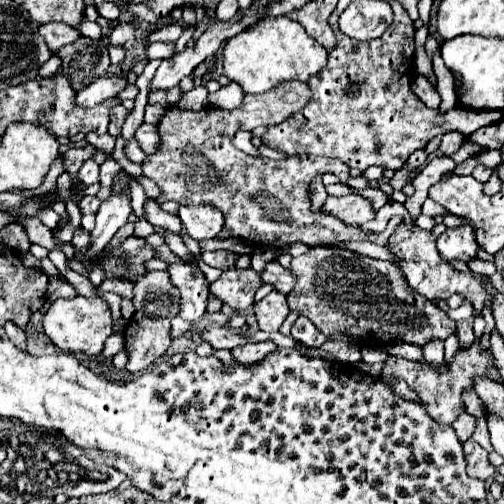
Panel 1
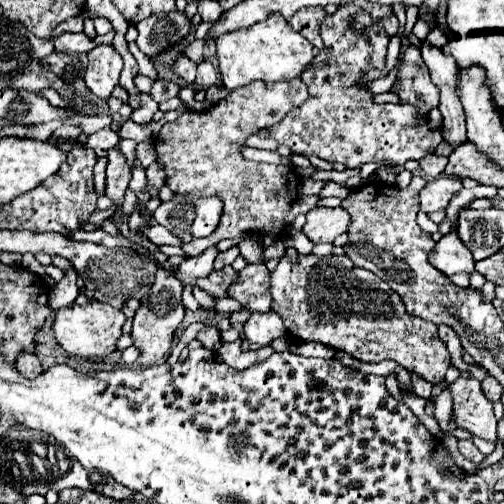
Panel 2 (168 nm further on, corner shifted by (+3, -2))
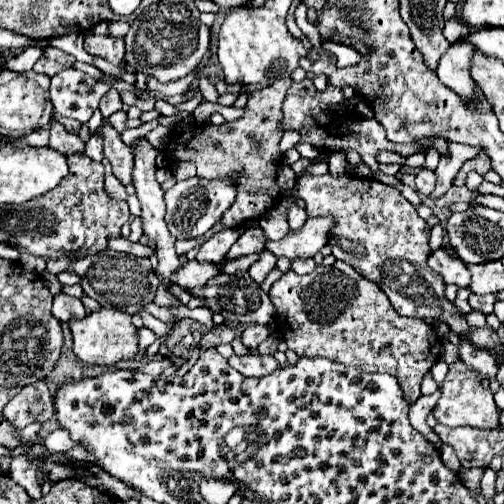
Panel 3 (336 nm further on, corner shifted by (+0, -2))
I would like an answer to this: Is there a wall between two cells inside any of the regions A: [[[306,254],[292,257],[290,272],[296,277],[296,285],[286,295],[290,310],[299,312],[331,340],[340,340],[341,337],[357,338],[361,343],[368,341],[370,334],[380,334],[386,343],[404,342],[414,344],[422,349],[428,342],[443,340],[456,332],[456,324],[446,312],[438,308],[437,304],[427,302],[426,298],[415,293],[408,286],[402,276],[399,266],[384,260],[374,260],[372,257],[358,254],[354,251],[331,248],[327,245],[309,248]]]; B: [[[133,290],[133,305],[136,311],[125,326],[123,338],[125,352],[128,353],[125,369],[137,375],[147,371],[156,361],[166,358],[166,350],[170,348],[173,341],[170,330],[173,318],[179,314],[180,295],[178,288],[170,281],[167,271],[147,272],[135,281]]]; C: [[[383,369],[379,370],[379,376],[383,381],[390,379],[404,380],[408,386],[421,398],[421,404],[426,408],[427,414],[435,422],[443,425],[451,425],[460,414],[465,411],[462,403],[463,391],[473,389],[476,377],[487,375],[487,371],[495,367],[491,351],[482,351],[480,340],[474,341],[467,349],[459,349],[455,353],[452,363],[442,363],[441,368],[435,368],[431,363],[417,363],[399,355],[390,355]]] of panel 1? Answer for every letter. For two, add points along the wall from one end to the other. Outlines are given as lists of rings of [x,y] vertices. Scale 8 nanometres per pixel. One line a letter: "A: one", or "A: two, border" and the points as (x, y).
A: one
B: one
C: one

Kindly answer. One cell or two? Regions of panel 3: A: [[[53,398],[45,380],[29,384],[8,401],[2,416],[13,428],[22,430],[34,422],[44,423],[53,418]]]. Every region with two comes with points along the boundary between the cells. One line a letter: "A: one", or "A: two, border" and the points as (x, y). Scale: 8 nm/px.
A: one

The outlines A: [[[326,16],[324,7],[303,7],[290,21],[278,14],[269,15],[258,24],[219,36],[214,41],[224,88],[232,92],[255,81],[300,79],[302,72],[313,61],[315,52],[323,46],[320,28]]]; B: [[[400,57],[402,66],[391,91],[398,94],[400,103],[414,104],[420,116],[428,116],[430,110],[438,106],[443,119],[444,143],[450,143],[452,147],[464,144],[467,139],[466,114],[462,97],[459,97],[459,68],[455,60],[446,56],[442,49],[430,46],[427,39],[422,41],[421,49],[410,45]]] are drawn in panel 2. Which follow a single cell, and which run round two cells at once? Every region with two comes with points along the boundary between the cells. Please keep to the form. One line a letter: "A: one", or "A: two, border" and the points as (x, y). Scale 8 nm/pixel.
A: two, border (290, 21), (289, 24), (313, 46), (315, 51)
B: two, border (420, 49), (420, 56), (430, 79), (439, 90), (438, 105)

